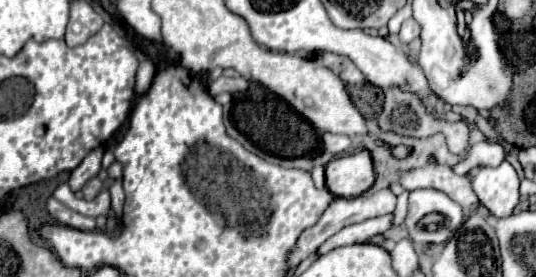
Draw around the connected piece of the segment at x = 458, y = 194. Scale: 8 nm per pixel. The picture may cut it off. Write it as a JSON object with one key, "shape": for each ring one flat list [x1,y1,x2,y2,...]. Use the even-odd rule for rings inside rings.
{"shape":[[431,164,431,166,419,168,419,170,401,172,399,182,405,190,417,190,417,188,441,190,465,210,477,206,477,196,471,188,471,178,469,176,457,176,445,164]]}

